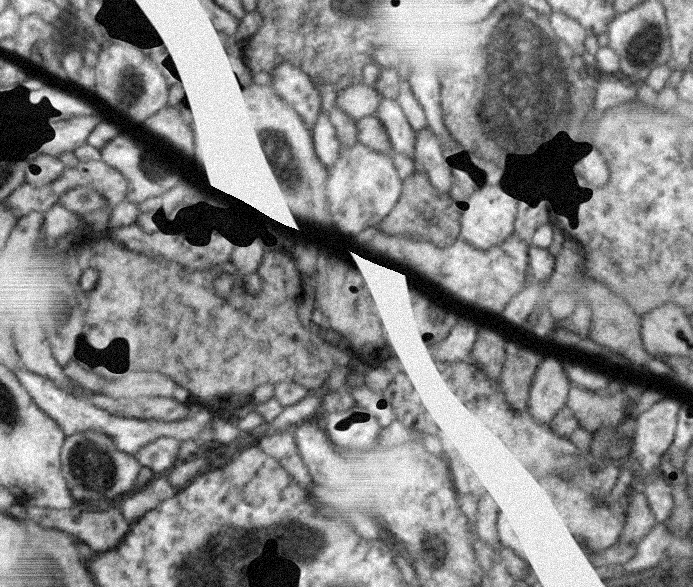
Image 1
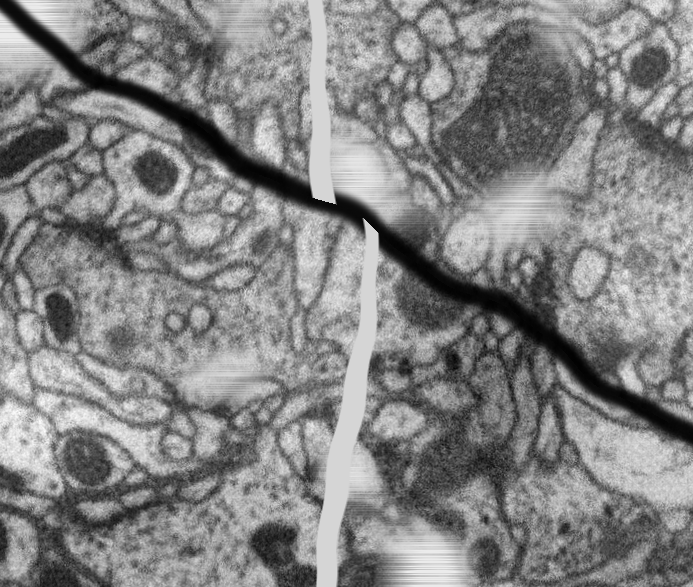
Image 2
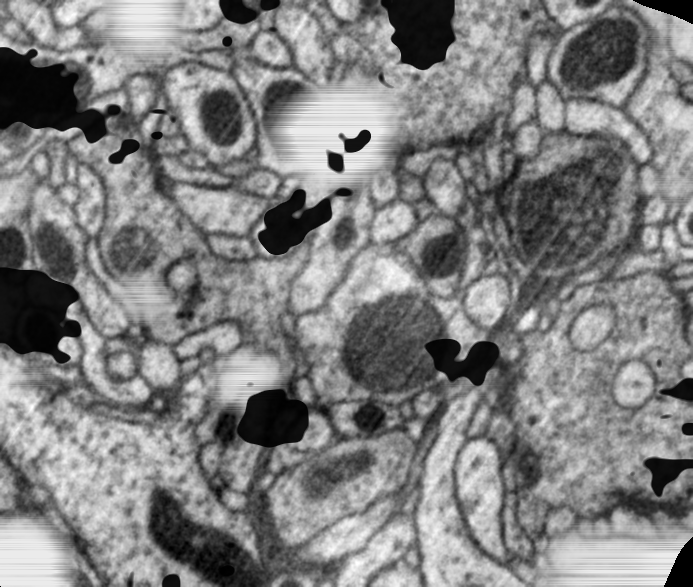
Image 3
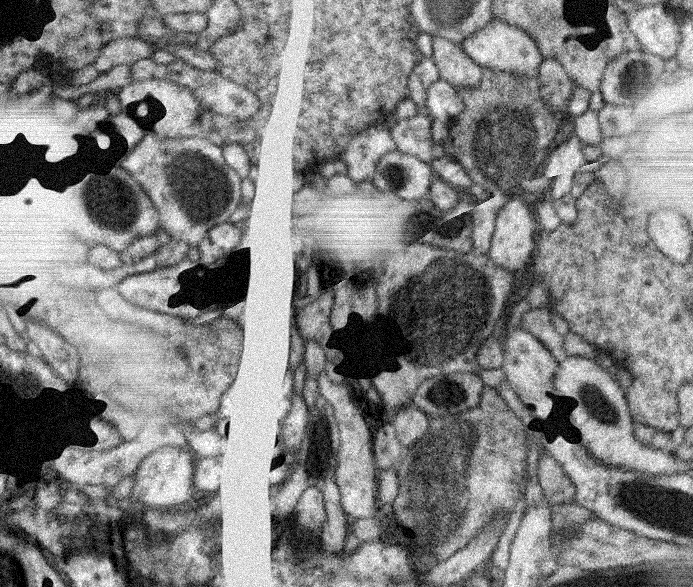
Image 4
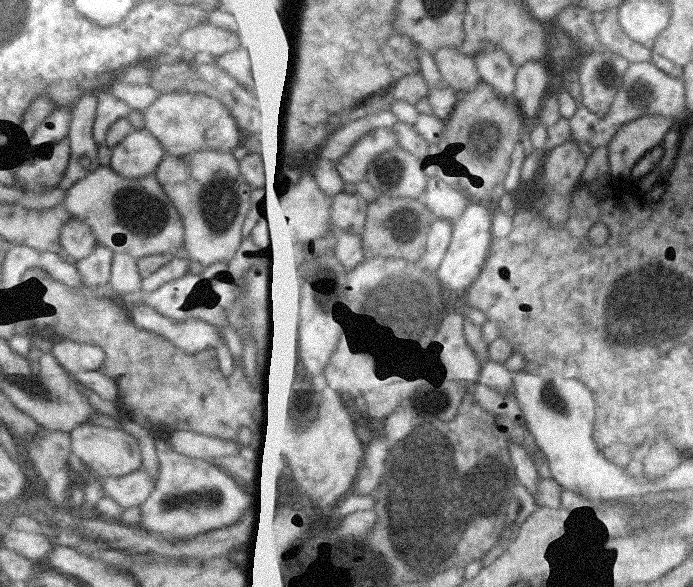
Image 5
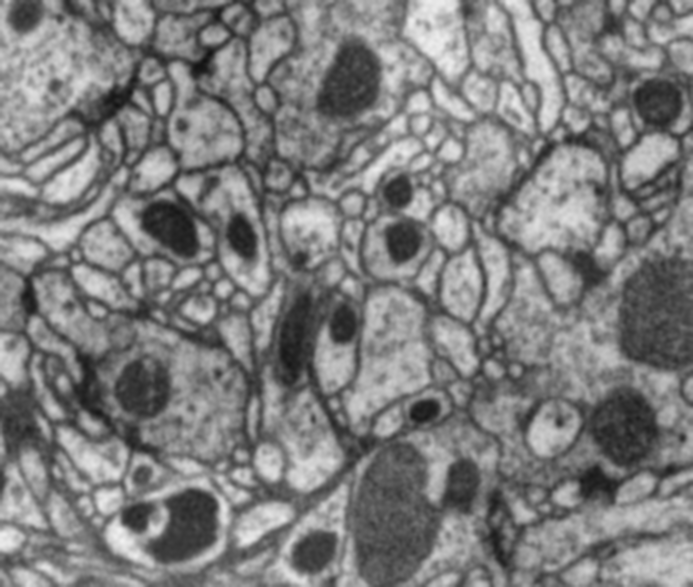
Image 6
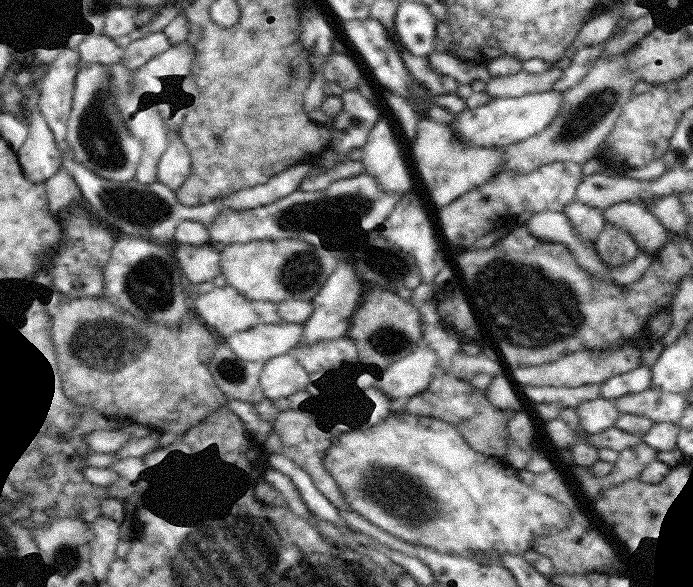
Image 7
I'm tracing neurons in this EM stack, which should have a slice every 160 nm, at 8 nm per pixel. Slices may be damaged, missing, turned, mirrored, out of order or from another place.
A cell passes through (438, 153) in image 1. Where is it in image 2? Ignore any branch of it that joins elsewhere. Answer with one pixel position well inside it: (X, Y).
(423, 197)

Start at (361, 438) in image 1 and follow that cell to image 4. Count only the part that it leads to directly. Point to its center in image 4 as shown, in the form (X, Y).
(411, 424)

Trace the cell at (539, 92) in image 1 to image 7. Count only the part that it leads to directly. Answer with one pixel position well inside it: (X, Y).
(447, 399)

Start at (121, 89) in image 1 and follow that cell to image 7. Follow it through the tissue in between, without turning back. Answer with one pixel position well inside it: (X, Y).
(439, 170)

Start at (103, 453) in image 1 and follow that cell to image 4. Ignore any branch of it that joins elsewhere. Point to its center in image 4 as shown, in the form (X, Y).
(108, 468)

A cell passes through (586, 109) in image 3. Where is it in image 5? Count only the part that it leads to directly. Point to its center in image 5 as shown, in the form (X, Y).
(495, 68)

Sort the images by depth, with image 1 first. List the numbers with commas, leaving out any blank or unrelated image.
1, 2, 3, 4, 5, 6, 7

